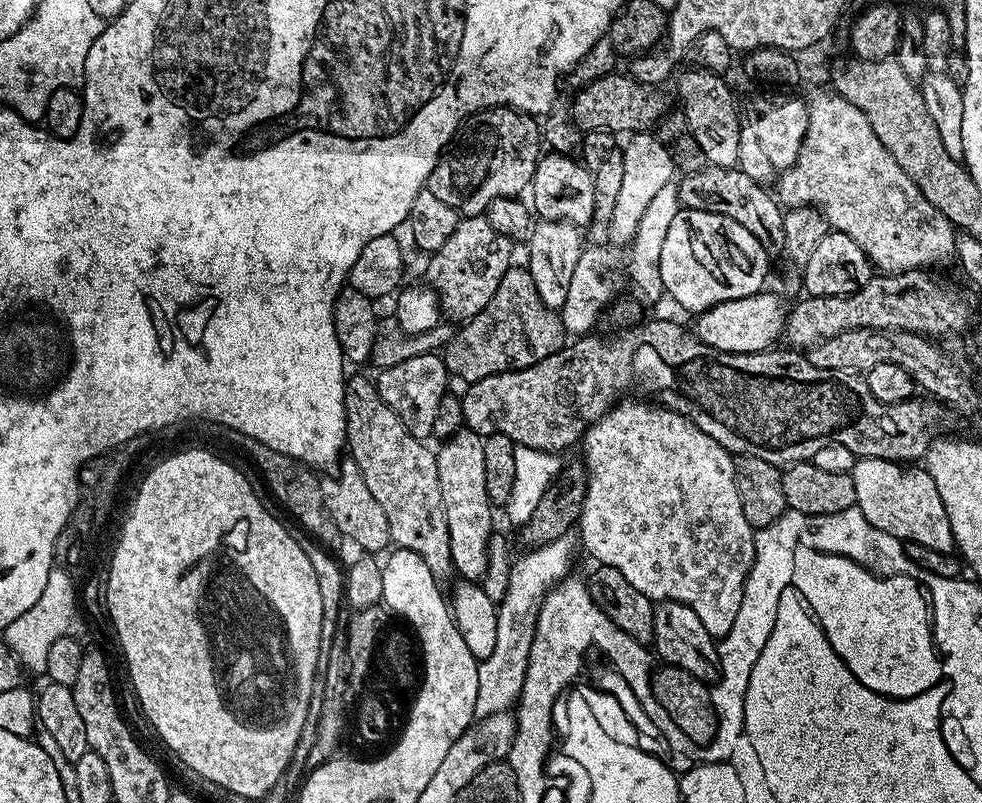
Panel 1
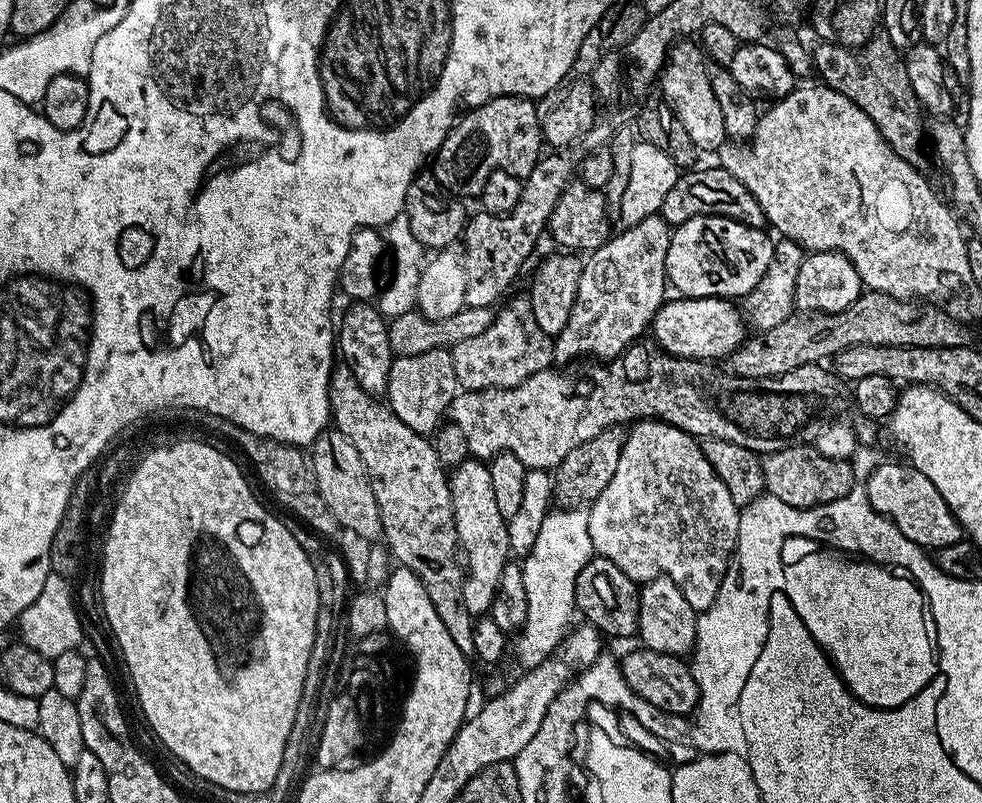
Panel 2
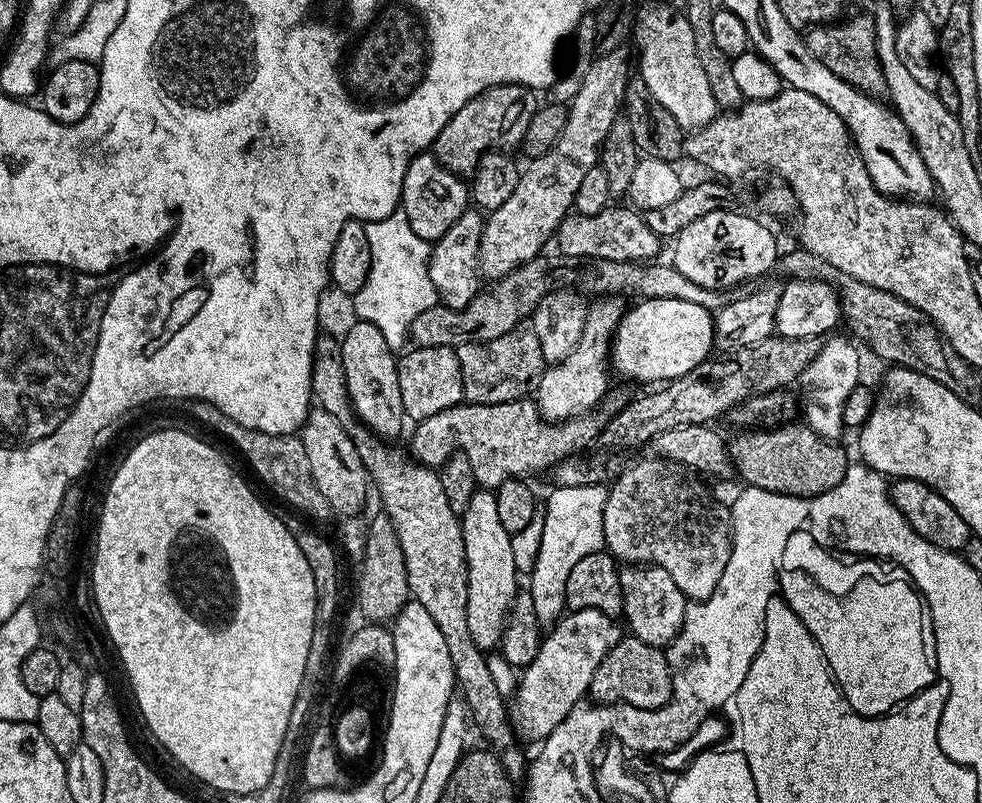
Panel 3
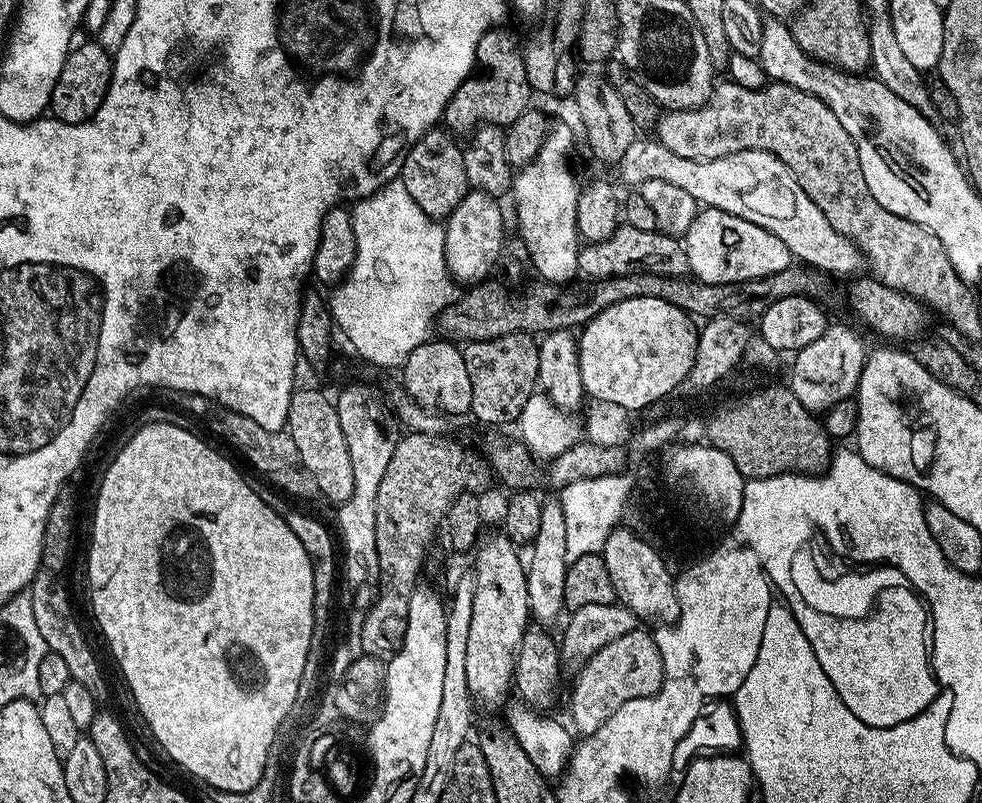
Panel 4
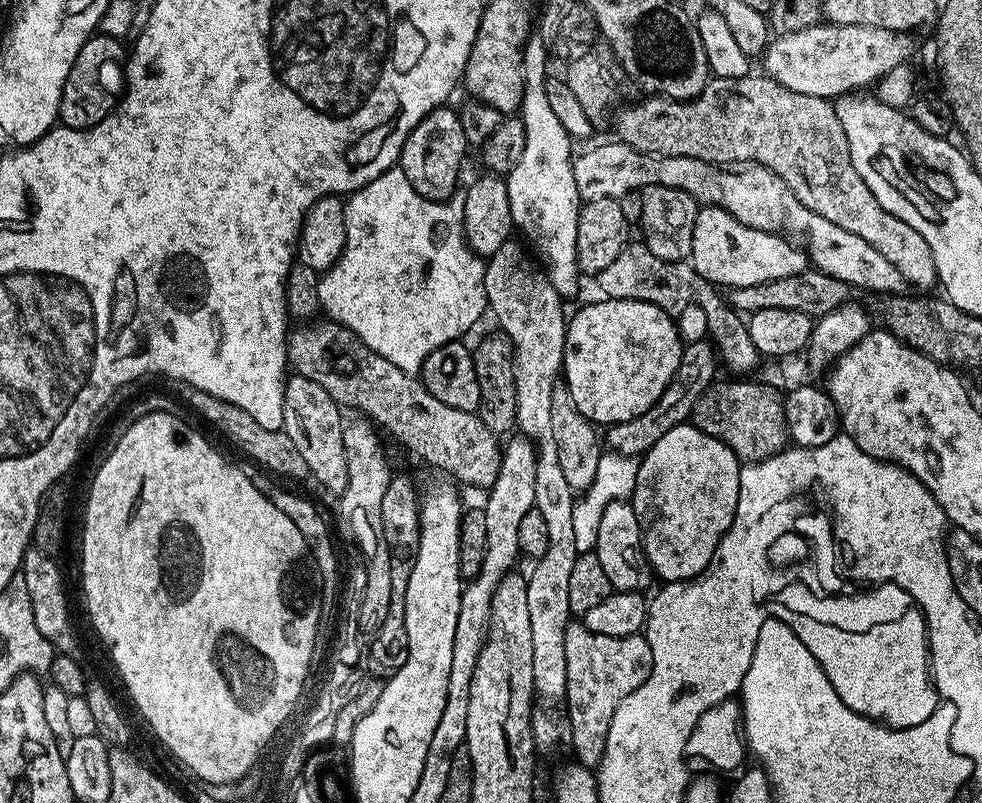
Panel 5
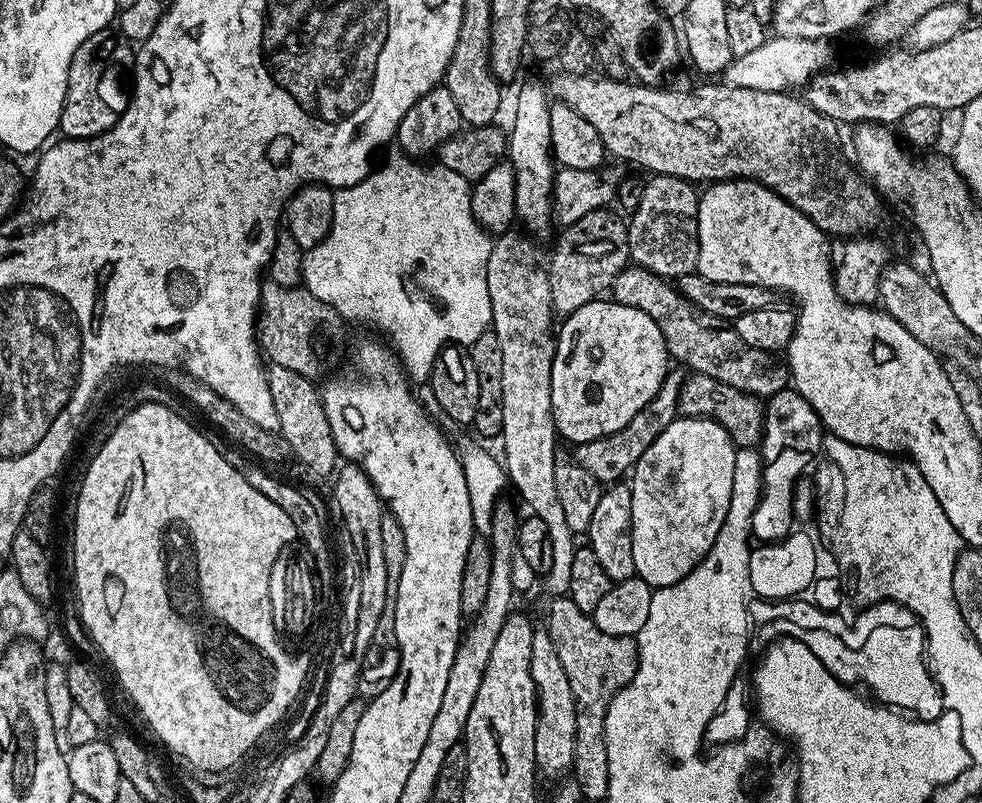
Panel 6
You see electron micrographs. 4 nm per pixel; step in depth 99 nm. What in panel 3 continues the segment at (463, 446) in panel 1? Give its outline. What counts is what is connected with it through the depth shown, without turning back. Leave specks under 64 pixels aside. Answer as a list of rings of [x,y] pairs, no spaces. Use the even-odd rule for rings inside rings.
[[[477,490],[470,498],[470,506],[460,516],[462,542],[468,563],[468,593],[466,594],[466,626],[470,626],[470,638],[481,650],[494,649],[501,643],[505,617],[518,593],[518,573],[511,550],[513,533],[502,527],[498,518],[498,502],[492,490]]]

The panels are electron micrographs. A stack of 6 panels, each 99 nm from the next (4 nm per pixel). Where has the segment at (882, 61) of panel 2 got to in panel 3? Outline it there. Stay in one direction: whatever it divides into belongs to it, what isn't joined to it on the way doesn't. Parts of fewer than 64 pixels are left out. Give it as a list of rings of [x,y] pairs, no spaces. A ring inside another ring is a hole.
[[[864,12],[858,13],[857,16],[850,16],[843,22],[807,29],[804,36],[806,46],[810,54],[814,54],[814,58],[818,58],[822,66],[826,66],[826,70],[830,70],[830,74],[838,74],[838,78],[850,82],[850,86],[865,92],[868,96],[883,97],[887,84],[882,66],[878,62],[876,21],[869,13],[867,16]]]

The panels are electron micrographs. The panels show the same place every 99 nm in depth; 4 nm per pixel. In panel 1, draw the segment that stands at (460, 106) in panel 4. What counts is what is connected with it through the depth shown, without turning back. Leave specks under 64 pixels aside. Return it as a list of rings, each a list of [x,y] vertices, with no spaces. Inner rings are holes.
[[[483,108],[480,112],[467,117],[461,124],[459,132],[452,137],[443,156],[430,174],[426,191],[434,194],[446,206],[450,206],[461,217],[479,216],[487,213],[490,202],[507,196],[516,198],[520,191],[532,183],[536,162],[542,155],[542,128],[537,117],[520,112],[517,108]]]

